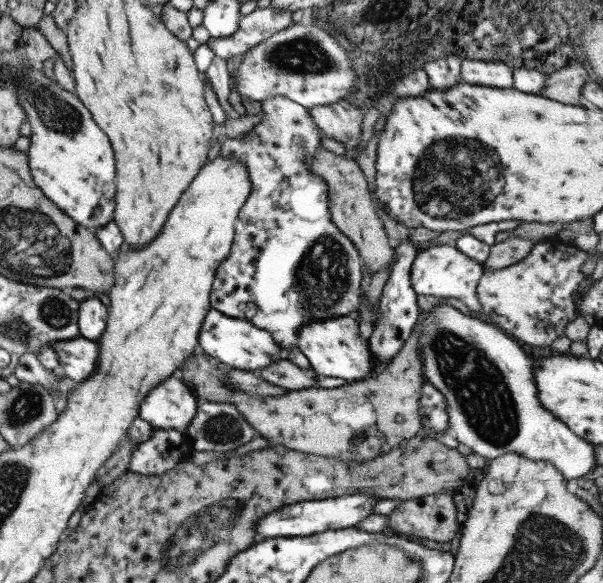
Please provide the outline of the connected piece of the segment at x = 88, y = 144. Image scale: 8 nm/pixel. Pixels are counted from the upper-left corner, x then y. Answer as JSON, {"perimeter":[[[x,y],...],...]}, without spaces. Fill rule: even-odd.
{"perimeter":[[[34,66],[25,69],[16,92],[25,121],[32,130],[28,157],[34,183],[78,225],[92,231],[103,228],[113,219],[116,205],[116,169],[108,137],[77,95],[63,89]]]}

